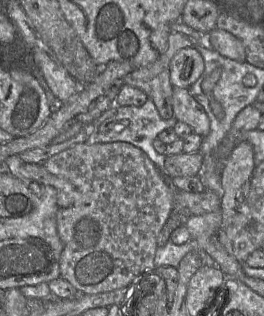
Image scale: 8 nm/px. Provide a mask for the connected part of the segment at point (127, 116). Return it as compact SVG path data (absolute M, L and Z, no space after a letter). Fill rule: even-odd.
M148 98L144 105L140 107L135 106L118 106L114 105L108 110L104 111L98 118L96 118L93 124L93 132L87 139L86 143L88 145L97 144L97 143L110 143L110 142L127 142L130 143L141 150L143 150L148 157L153 161L153 163L157 166L157 168L162 172L162 174L166 174L164 163L166 155L158 153L154 146L153 141L157 139L160 132L167 128L173 128L177 123L177 119L175 117L171 117L169 119L163 119L152 101L152 99ZM121 120L128 120L129 126L120 132L105 132L106 124L109 125L109 122L118 122Z

